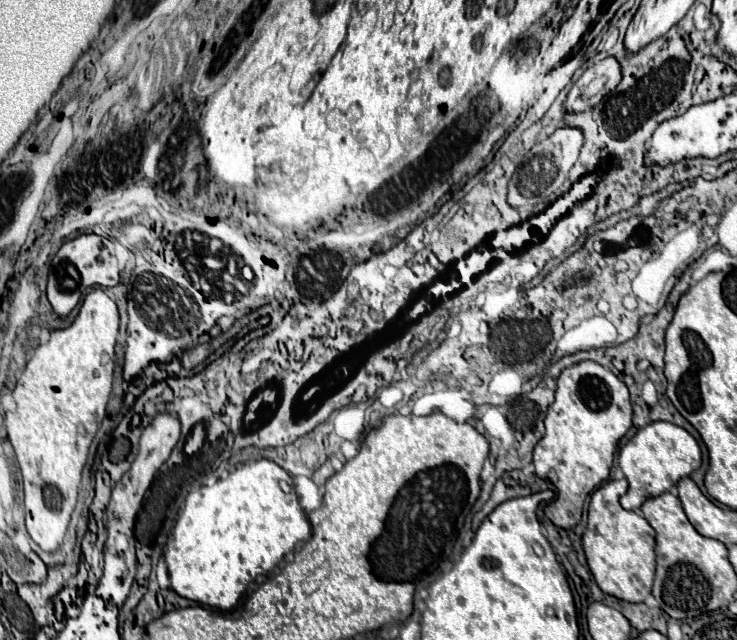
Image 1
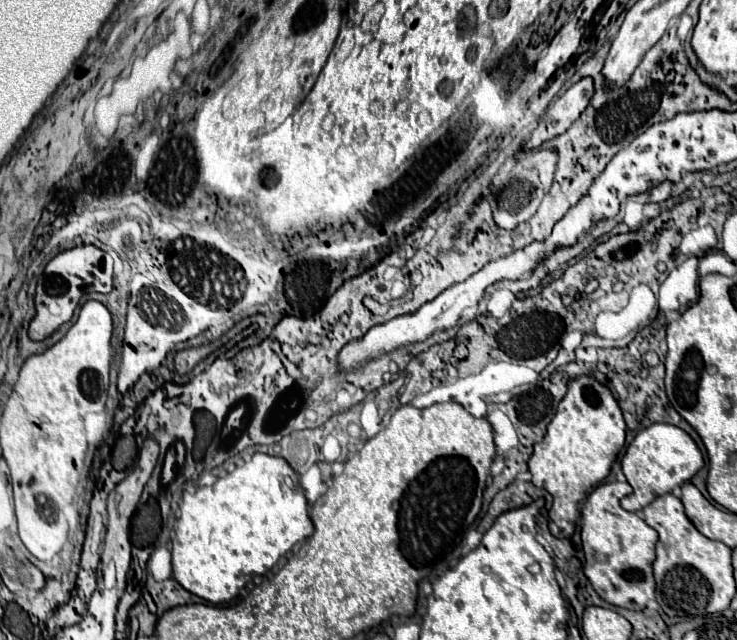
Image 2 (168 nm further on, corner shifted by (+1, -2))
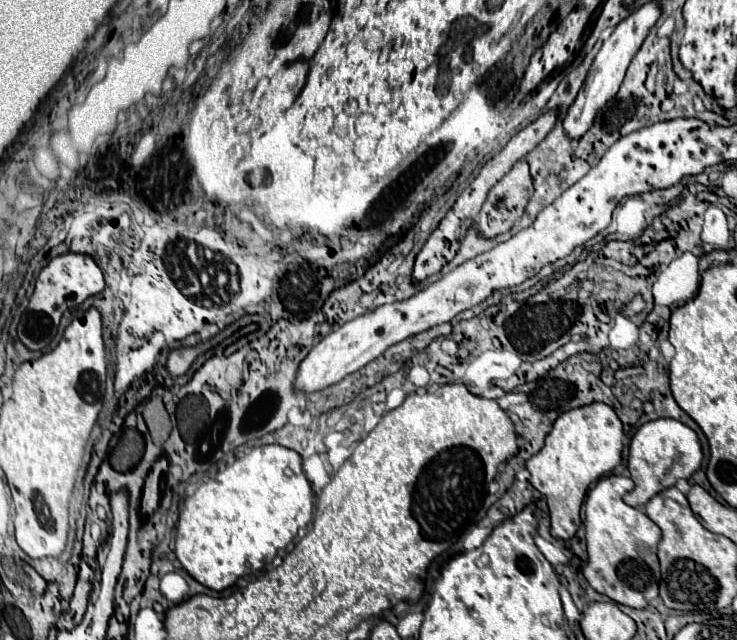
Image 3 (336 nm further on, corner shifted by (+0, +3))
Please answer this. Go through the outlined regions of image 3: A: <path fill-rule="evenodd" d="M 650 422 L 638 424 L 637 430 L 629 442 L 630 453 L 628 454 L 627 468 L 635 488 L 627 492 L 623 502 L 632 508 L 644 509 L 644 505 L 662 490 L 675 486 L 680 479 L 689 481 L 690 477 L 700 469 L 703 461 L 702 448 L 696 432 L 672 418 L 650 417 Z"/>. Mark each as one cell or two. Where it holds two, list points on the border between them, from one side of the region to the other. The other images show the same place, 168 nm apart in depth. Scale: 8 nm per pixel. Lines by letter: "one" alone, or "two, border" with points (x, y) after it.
A: one

